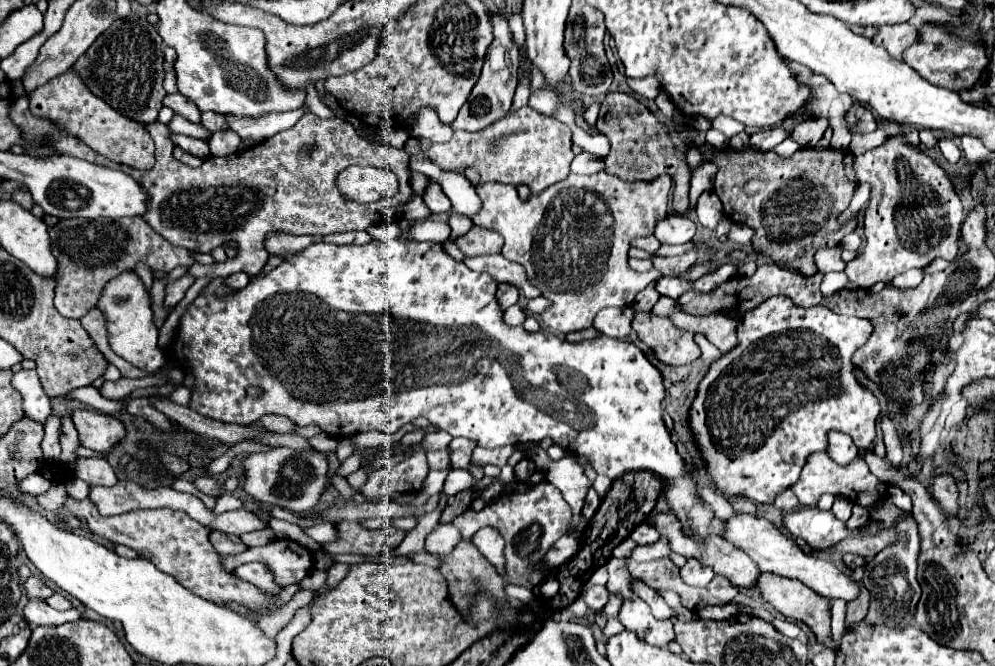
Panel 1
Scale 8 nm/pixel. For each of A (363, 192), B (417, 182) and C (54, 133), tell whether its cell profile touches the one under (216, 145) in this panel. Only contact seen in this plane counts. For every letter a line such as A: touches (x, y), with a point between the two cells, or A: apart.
A: apart
B: apart
C: touches (225, 155)

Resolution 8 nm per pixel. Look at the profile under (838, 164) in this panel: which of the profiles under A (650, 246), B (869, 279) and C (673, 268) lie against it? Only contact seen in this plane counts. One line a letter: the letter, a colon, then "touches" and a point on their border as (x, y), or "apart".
A: apart
B: touches (854, 169)
C: apart

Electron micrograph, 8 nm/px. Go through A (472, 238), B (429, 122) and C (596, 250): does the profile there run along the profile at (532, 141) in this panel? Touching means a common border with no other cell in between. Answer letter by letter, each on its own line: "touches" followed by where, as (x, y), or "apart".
A: apart
B: touches (445, 141)
C: touches (496, 181)

